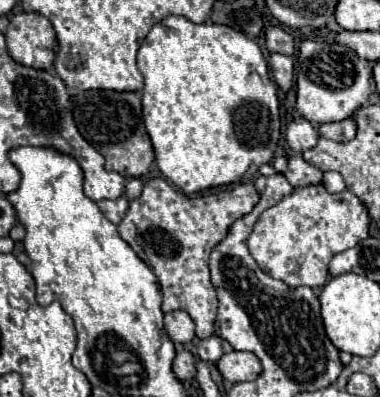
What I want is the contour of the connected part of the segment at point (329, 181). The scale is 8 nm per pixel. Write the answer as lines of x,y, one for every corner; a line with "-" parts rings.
324,172
324,180
322,180
322,184
326,186
328,192
340,192
340,190
346,188
340,172

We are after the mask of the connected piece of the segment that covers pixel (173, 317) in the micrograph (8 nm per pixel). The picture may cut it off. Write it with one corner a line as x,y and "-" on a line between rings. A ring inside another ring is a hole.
184,310
168,312
168,314
164,316
164,326
166,326
170,338
172,338
174,342
180,342
180,344
186,344
186,342
194,340
194,336
196,336
196,334
194,334
194,330
196,330
194,320
192,320
190,314
184,312

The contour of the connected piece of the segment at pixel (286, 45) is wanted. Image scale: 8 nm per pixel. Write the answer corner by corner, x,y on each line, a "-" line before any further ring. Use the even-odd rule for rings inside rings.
270,26
266,30
266,48
270,52
280,52
280,54
294,54
294,38
282,28
282,26

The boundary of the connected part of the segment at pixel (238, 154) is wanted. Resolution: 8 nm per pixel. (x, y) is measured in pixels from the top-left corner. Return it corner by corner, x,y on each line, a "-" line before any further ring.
168,16
154,24
138,48
138,70
144,76
142,116
156,150
156,164
186,194
254,178
258,168
274,158
280,138
278,88
268,74
260,46
244,32
214,22
194,24
184,16

